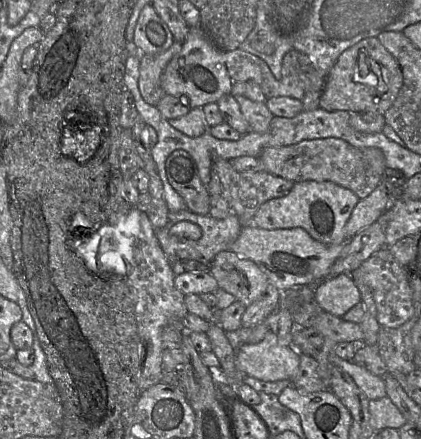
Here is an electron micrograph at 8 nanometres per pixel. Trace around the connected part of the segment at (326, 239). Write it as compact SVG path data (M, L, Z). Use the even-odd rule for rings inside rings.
M296 182L286 196L263 203L251 223L266 230L299 227L318 242L339 245L346 242L345 225L359 200L352 191L332 182Z

